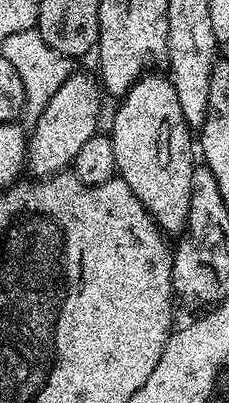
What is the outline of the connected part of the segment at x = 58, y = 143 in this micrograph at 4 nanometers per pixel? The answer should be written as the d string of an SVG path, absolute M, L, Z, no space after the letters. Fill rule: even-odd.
M70 74L33 122L34 133L32 131L29 134L26 145L28 171L30 167L31 173L34 174L31 176L49 177L63 172L73 164L76 153L80 153L80 148L92 136L99 134L98 114L102 111L104 95L100 90L99 80L91 75Z

